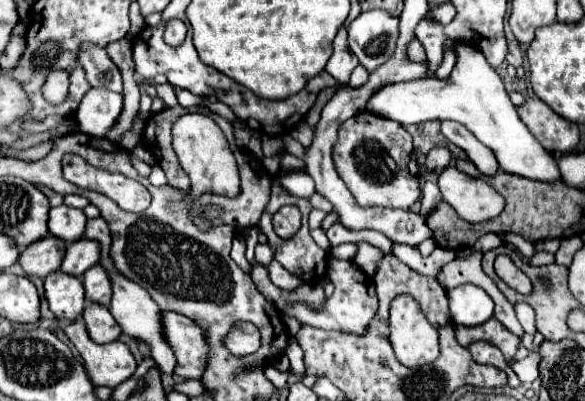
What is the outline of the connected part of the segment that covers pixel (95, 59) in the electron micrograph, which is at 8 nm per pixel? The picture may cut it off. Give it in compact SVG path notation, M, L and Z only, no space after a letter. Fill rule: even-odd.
M84 43L84 47L80 47L78 59L80 59L80 65L84 67L90 87L104 87L116 93L122 91L120 71L112 63L104 47L88 47L88 43Z

